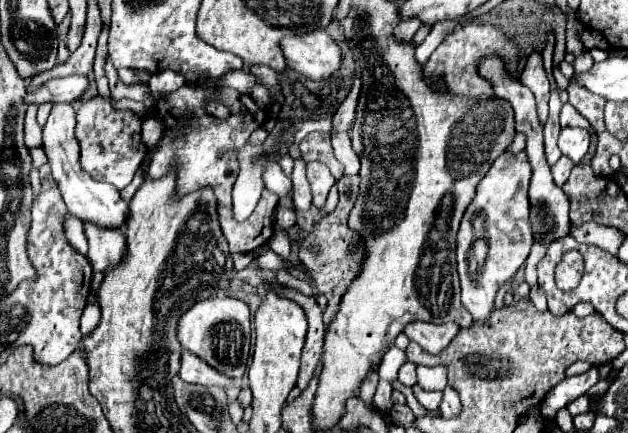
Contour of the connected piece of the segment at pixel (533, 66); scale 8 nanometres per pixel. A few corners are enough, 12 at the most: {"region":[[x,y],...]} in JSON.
{"region":[[540,54],[526,60],[520,82],[532,90],[540,124],[548,118],[550,82]]}

